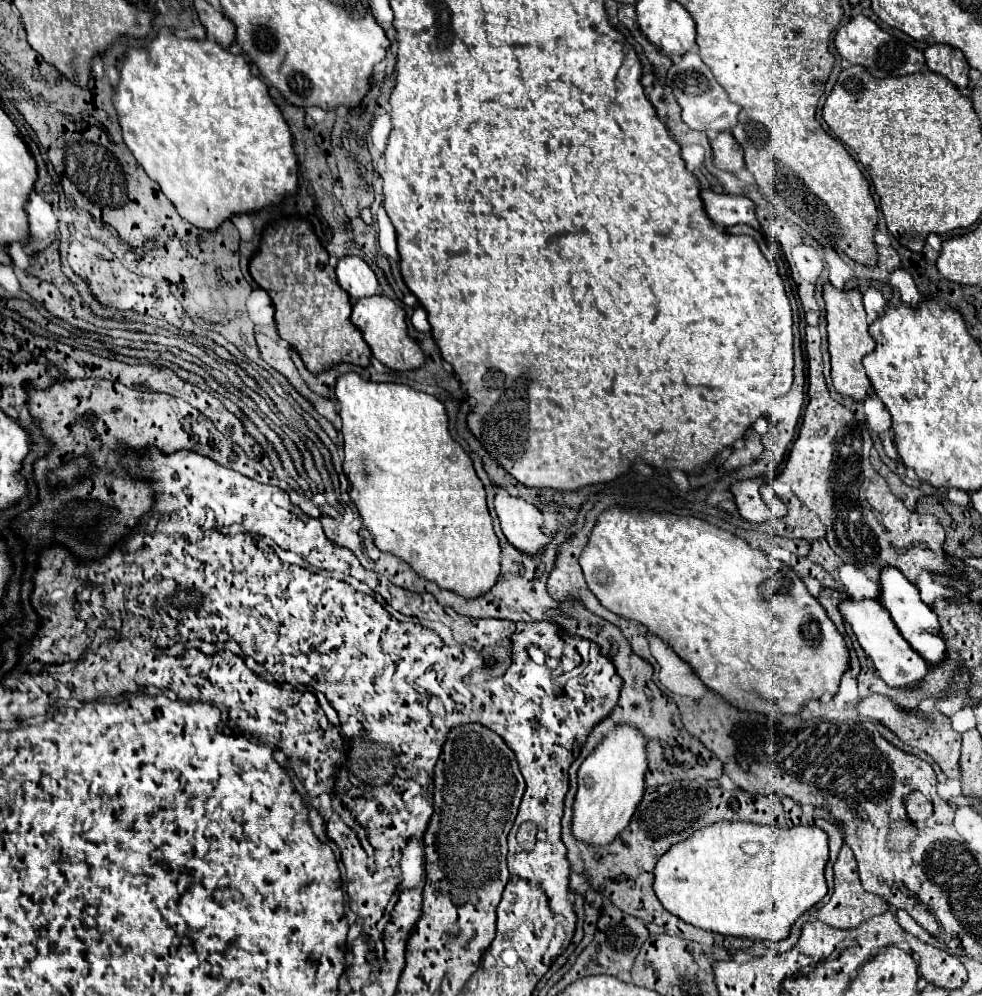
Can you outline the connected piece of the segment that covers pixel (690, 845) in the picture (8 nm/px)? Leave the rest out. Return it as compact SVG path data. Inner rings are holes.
M717 822L693 832L685 842L671 846L655 866L653 890L665 910L703 930L723 936L781 942L795 920L813 908L825 894L825 864L829 860L827 832L813 826L765 826L751 822Z

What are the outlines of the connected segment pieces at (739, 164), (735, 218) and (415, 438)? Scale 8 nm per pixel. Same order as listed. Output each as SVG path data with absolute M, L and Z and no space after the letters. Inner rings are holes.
M719 132L711 140L711 150L713 150L713 160L717 168L729 170L729 172L739 172L741 168L745 168L743 150L731 132Z
M711 190L701 192L707 216L719 226L747 224L755 230L761 230L761 224L755 214L755 204L745 196L733 194L715 194Z
M345 372L337 378L335 396L343 420L343 472L349 478L349 496L357 504L365 526L375 536L377 548L403 558L419 576L445 590L465 598L487 592L499 576L499 540L493 532L483 482L477 478L467 452L449 434L445 404L407 384L373 382L361 378L357 372Z

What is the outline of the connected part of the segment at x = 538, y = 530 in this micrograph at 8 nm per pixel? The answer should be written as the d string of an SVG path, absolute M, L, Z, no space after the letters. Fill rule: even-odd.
M497 486L495 512L505 538L523 552L537 554L553 538L553 532L545 530L539 508L527 504L523 498L511 496L503 486Z

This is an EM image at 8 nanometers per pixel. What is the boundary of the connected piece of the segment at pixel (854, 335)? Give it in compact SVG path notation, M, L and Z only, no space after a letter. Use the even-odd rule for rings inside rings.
M833 284L823 286L823 300L825 300L825 310L827 310L827 334L829 334L829 354L831 354L831 378L833 386L837 392L851 396L853 400L861 402L869 388L871 382L863 370L863 356L869 354L875 348L873 338L867 332L867 316L863 310L863 300L861 292L857 288L853 290L839 290Z

